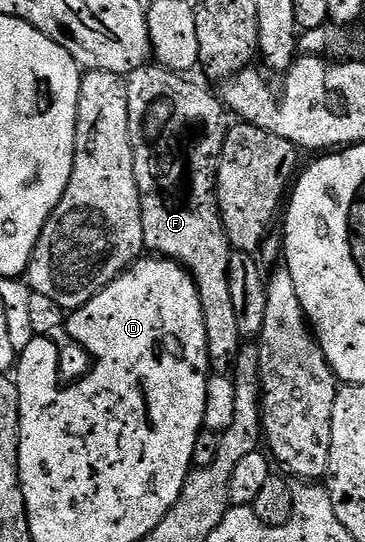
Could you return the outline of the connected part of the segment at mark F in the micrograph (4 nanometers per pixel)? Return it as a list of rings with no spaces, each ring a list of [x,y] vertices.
[[[156,64],[141,66],[125,78],[135,184],[141,197],[143,240],[150,255],[170,258],[185,267],[192,276],[203,306],[203,324],[207,324],[207,352],[212,373],[232,375],[243,339],[239,324],[235,321],[235,307],[231,304],[231,247],[217,207],[217,161],[223,152],[223,140],[230,123],[225,122],[227,107],[220,97],[214,91],[212,94],[199,83],[189,80],[188,77],[174,74]]]

